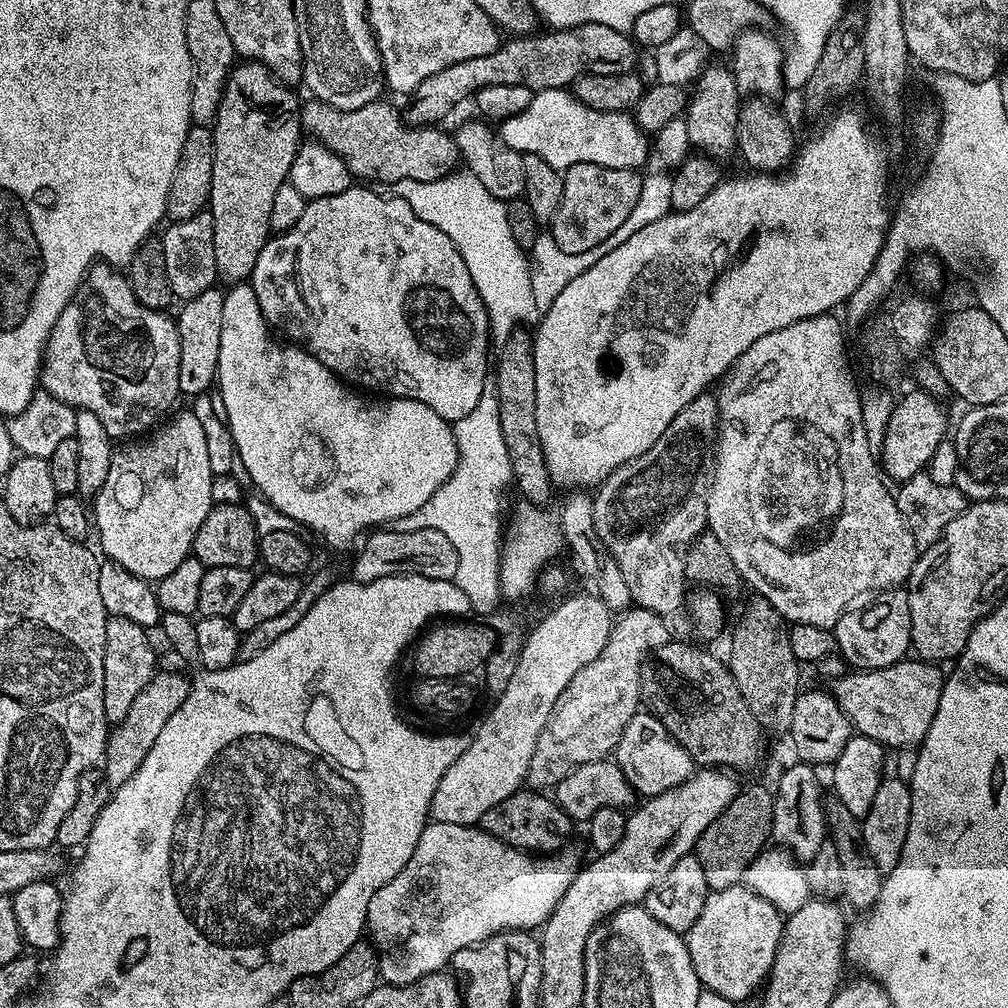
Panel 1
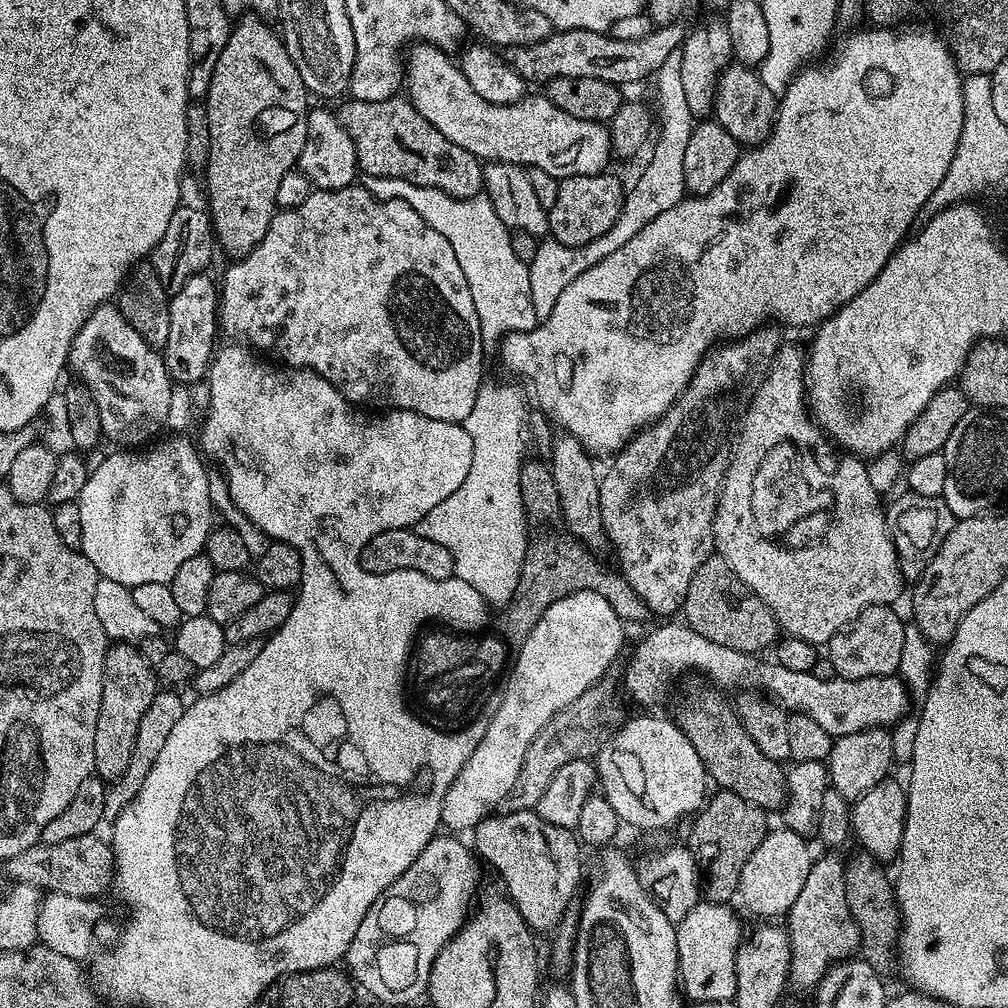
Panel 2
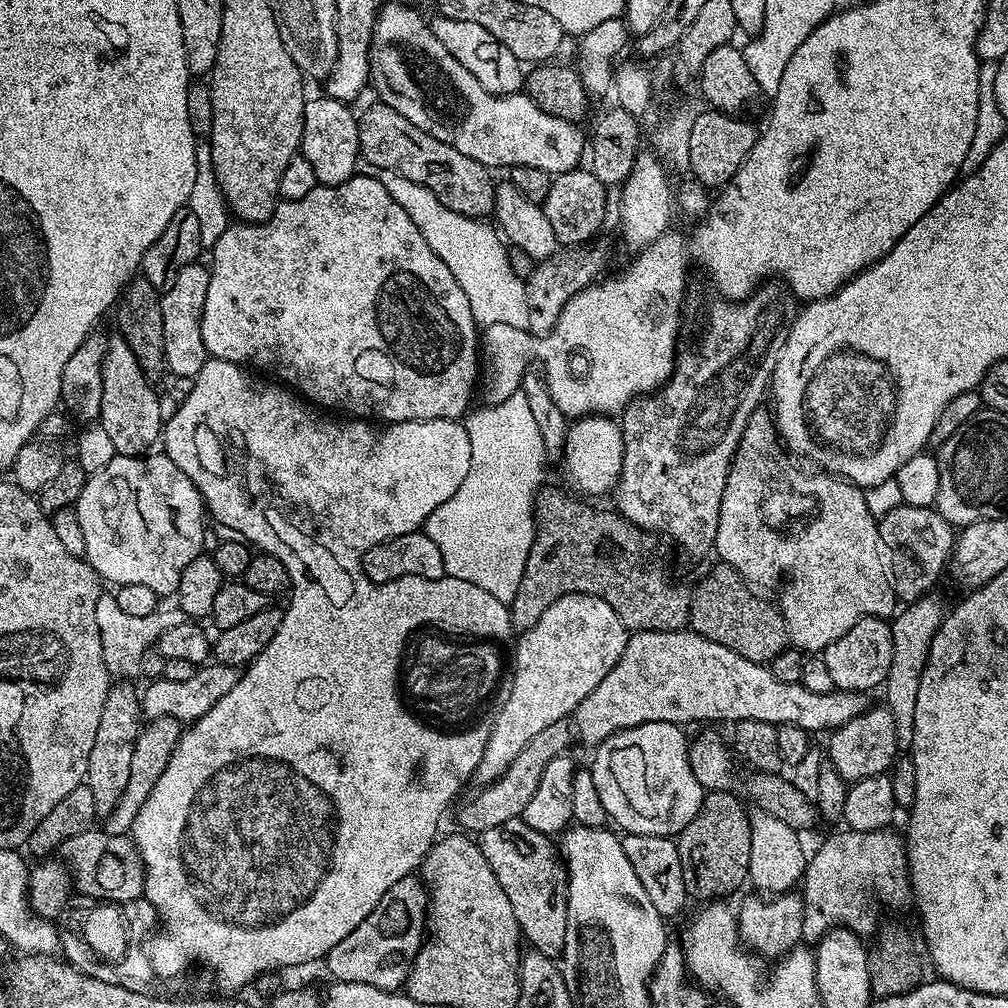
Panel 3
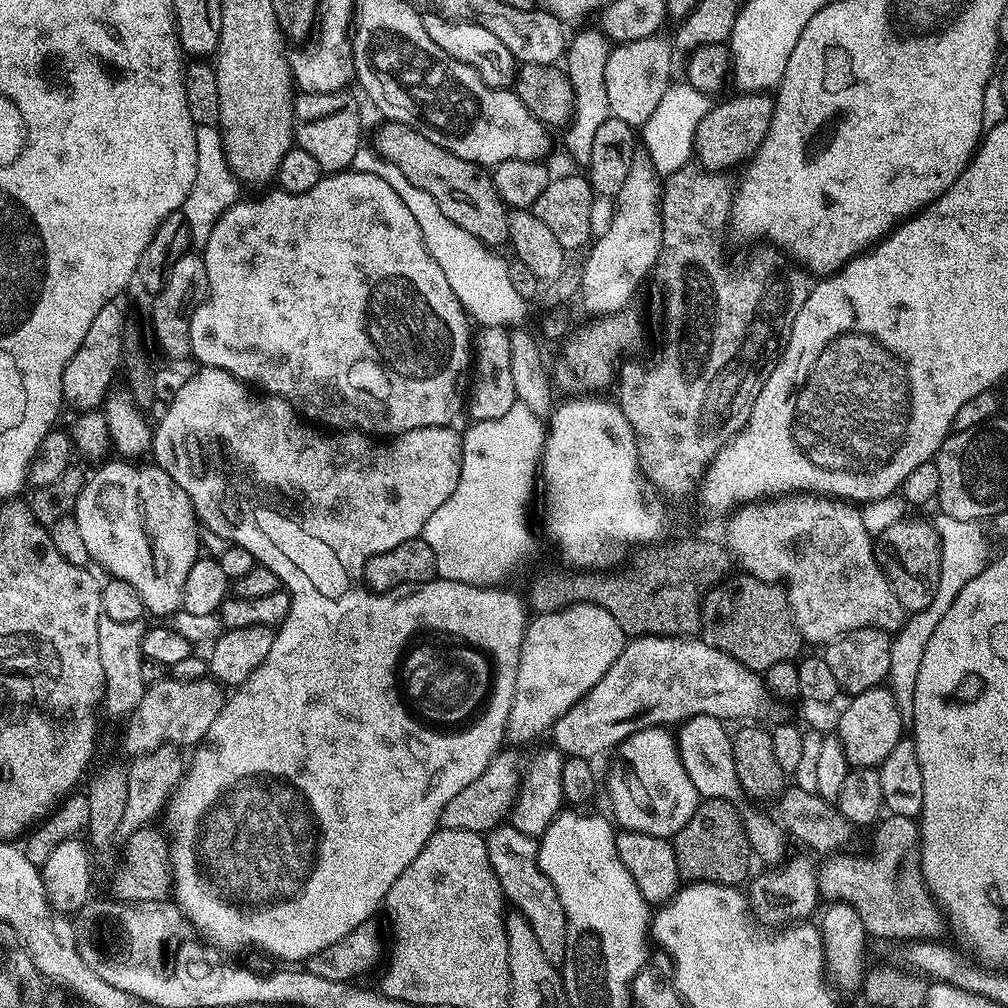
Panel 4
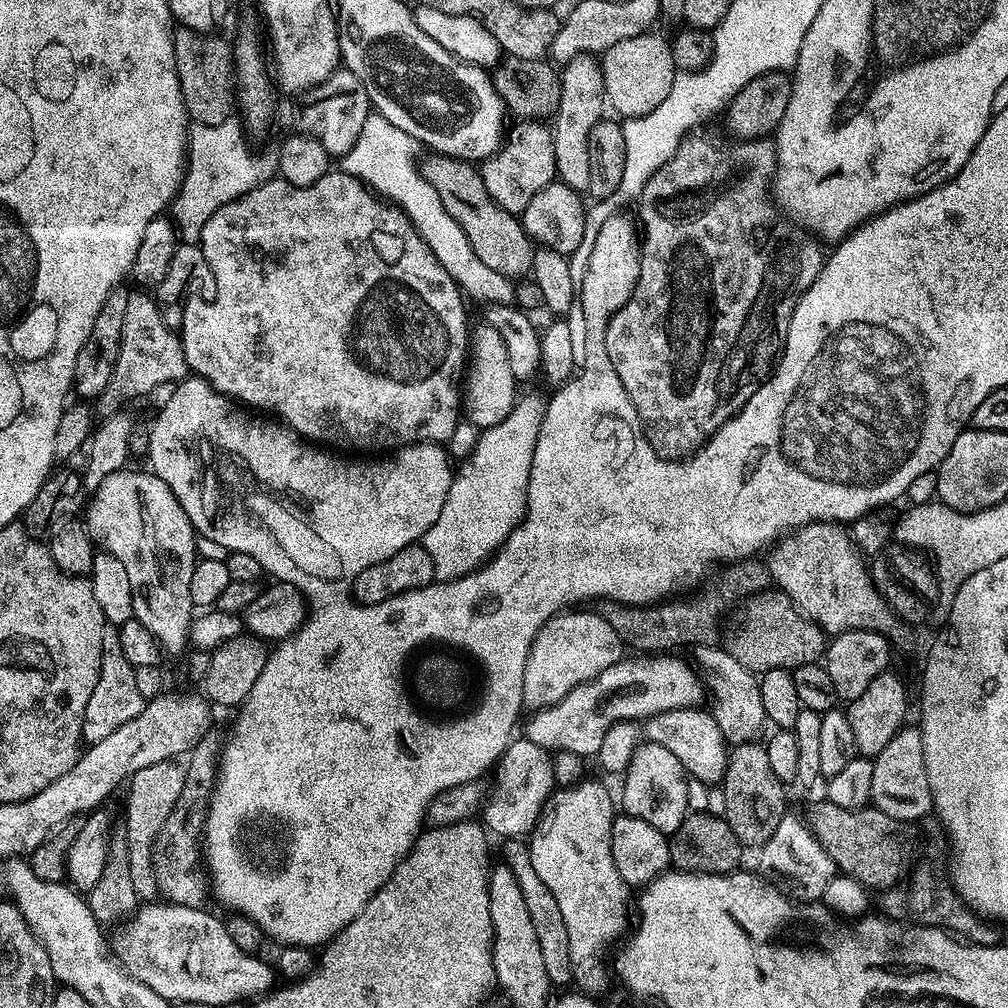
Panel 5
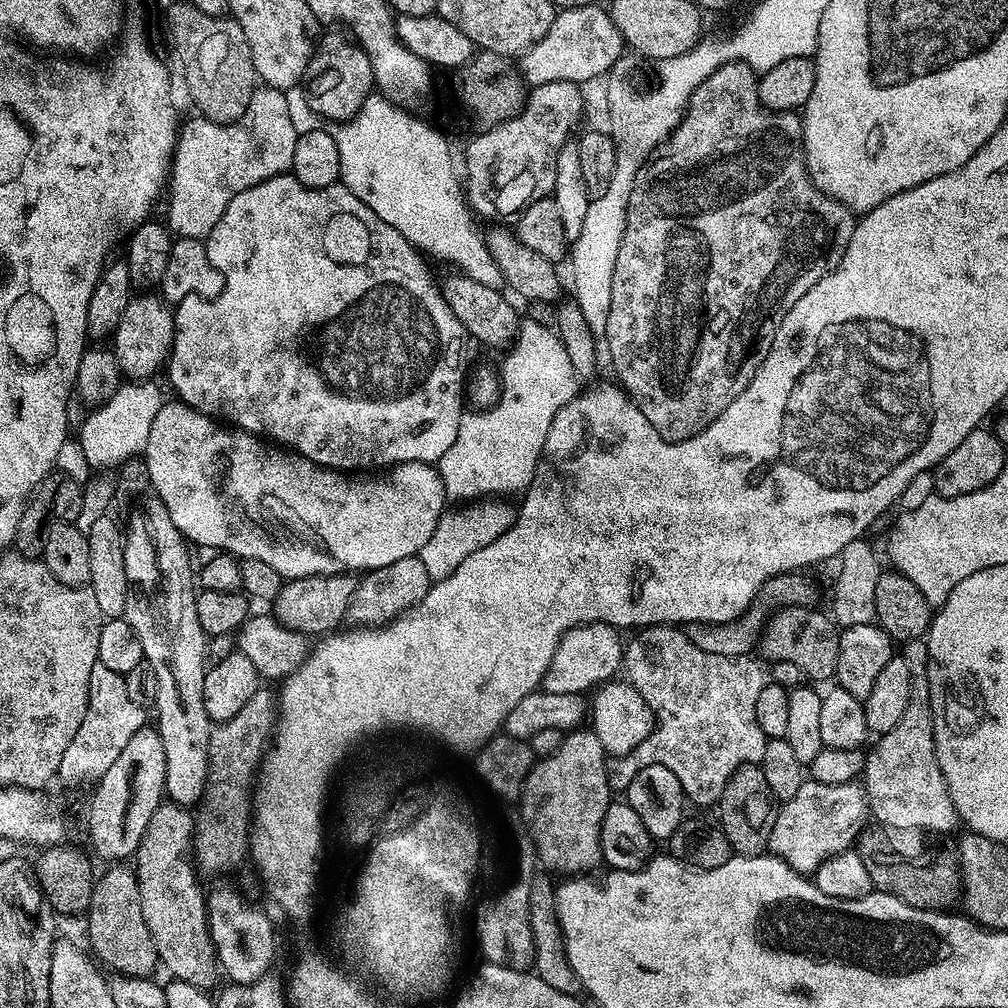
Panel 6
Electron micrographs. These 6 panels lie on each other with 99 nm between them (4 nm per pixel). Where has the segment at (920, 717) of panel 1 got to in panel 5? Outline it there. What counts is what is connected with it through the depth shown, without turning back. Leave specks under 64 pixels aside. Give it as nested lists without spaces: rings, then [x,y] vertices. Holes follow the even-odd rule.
[[[673,655],[628,659],[621,658],[590,682],[574,686],[566,698],[535,709],[532,717],[523,721],[523,739],[556,752],[572,751],[581,758],[592,758],[597,755],[602,738],[612,724],[618,721],[640,722],[660,711],[691,708],[700,692],[702,694],[702,684],[697,675],[695,678],[682,661],[674,660]]]

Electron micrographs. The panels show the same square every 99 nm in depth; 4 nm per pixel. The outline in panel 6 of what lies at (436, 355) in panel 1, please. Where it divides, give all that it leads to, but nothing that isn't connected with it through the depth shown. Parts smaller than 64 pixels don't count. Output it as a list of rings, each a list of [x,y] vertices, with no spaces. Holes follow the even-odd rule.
[[[291,174],[275,176],[230,198],[226,214],[218,218],[218,226],[214,226],[206,243],[213,269],[224,279],[224,289],[217,300],[203,300],[200,294],[193,294],[175,305],[176,332],[173,334],[166,373],[181,401],[201,412],[207,412],[213,418],[223,418],[229,425],[245,432],[259,434],[277,445],[298,452],[323,468],[384,470],[415,460],[435,465],[442,454],[454,446],[454,438],[458,438],[458,426],[466,415],[464,324],[454,318],[441,285],[438,280],[436,284],[428,269],[429,261],[420,249],[402,238],[397,228],[382,222],[382,218],[378,218],[378,214],[374,214],[374,210],[370,210],[362,198],[354,195],[342,182],[325,188],[307,188]]]

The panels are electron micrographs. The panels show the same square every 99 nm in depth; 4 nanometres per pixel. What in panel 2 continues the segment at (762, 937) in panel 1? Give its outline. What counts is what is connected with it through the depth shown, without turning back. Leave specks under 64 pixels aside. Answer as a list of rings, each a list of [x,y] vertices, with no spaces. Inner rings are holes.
[[[701,902],[676,925],[678,984],[692,1002],[726,1002],[736,999],[736,955],[742,943],[740,920],[728,904]]]

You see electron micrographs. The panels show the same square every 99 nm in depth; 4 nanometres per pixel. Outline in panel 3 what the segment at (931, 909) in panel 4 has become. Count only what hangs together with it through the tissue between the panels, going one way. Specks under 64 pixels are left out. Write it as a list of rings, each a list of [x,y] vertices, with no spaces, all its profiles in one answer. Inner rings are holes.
[[[849,828],[842,829],[830,835],[814,853],[807,859],[803,879],[800,884],[800,893],[803,898],[803,934],[801,939],[808,944],[819,943],[825,933],[839,926],[851,928],[860,936],[871,935],[878,926],[872,913],[864,910],[860,914],[858,898],[862,894],[863,884],[872,884],[873,890],[889,904],[902,908],[910,904],[913,897],[911,876],[908,870],[908,853],[905,839],[900,837],[892,828],[879,828],[874,831],[854,831]]]

